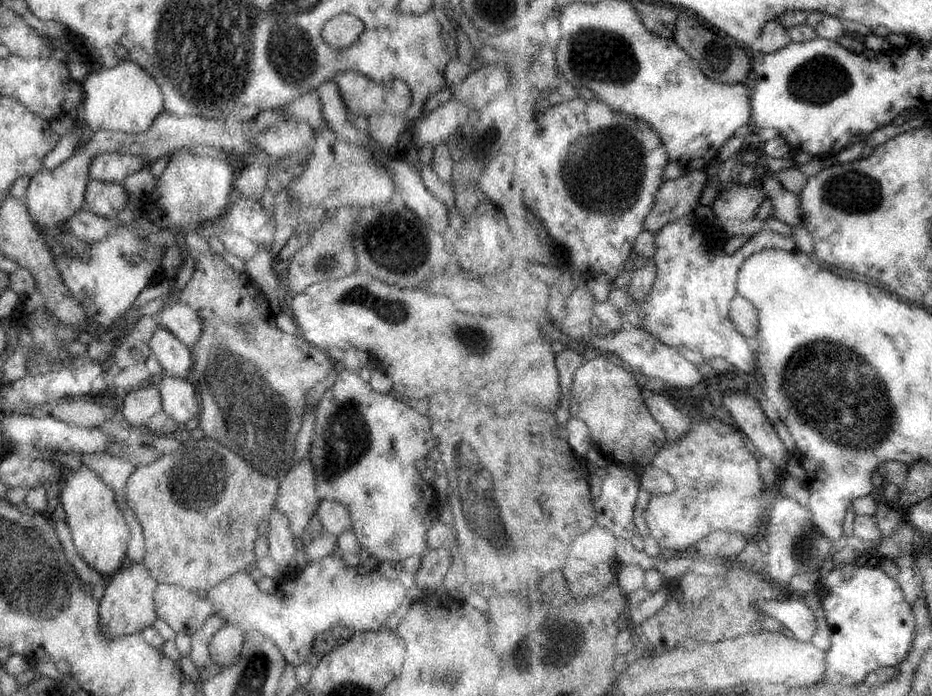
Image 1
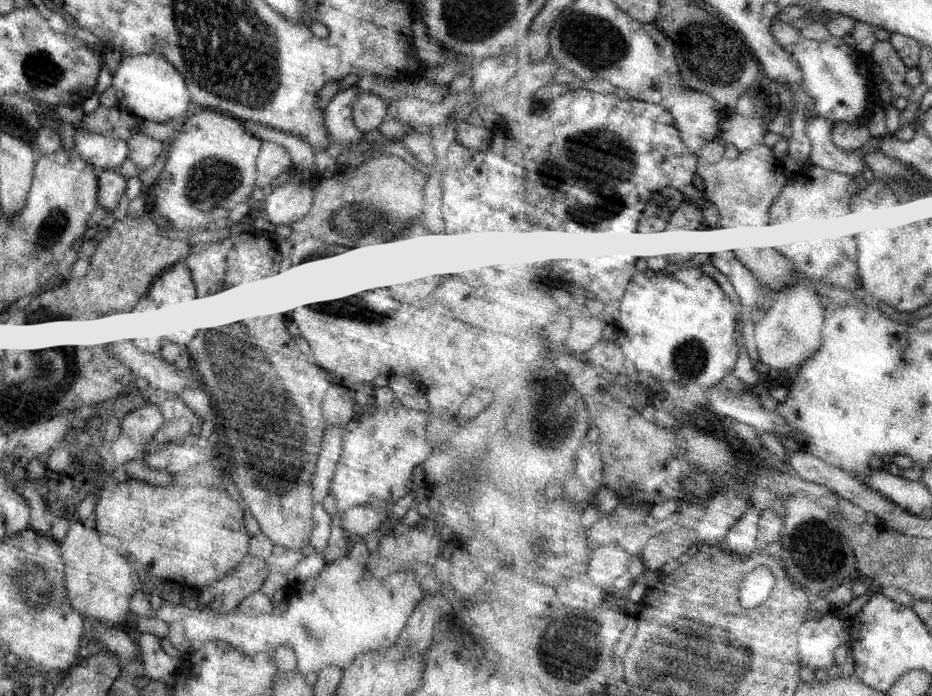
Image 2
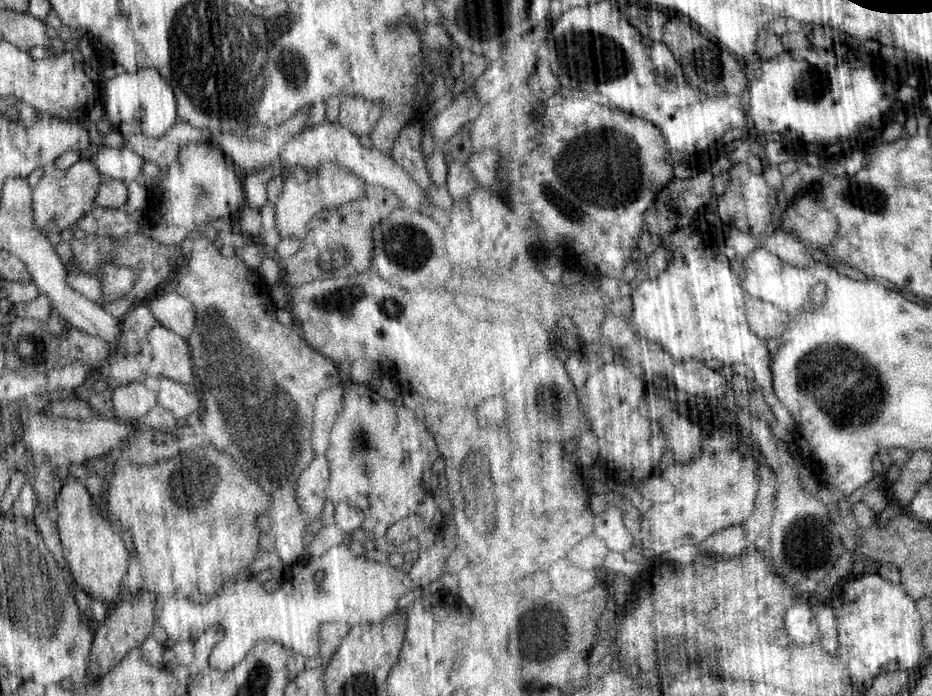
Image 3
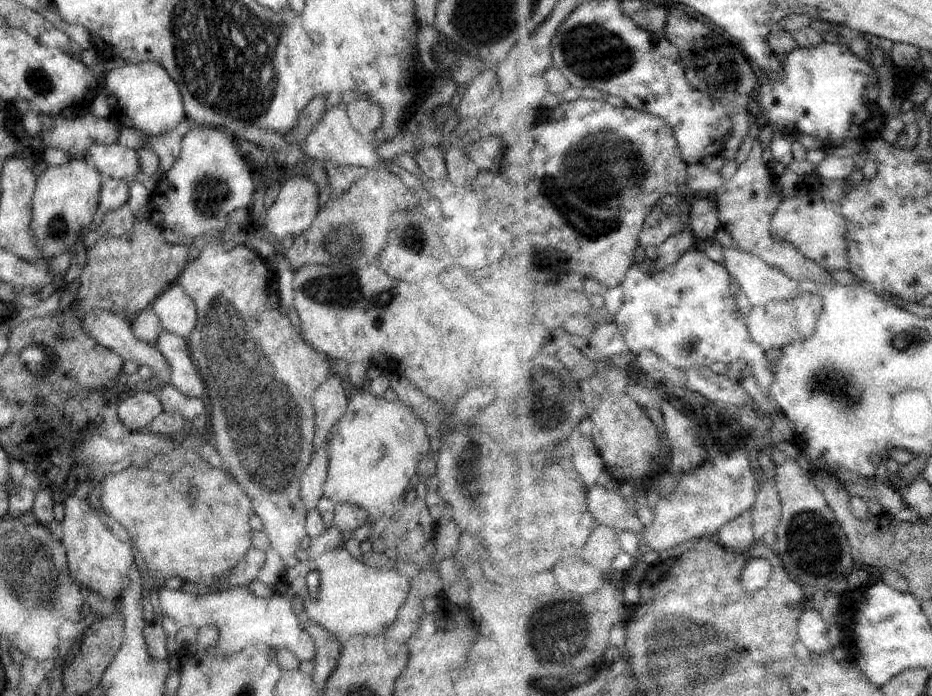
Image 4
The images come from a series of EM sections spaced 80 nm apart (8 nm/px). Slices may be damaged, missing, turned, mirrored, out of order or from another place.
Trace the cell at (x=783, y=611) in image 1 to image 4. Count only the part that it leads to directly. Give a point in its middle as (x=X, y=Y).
(x=813, y=630)

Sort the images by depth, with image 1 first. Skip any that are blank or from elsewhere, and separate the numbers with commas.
1, 3, 4, 2

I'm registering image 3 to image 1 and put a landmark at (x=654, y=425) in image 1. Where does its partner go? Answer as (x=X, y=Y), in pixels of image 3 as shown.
(x=660, y=434)

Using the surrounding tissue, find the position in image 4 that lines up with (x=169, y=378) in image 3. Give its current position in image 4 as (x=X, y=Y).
(x=172, y=385)

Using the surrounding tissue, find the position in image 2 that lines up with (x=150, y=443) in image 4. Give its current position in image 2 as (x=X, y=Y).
(x=152, y=456)

